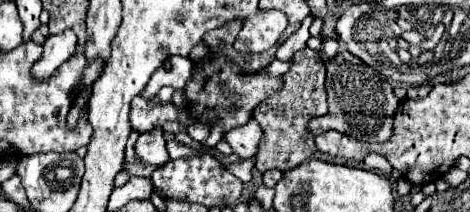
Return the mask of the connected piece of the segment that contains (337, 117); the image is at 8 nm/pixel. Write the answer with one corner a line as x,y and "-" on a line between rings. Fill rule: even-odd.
341,51
335,59
327,61
327,95
329,95
329,113
325,117
317,117
309,121
309,131
313,135
335,129
349,137
367,143
383,143
393,133
393,115
399,105
393,95
391,85
369,65
365,65
359,57
349,51

